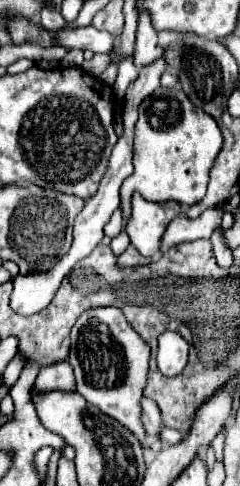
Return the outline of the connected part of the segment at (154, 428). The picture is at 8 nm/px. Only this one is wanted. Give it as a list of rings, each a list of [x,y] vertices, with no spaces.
[[[143,396],[141,398],[141,412],[143,412],[141,416],[143,416],[145,432],[149,436],[157,436],[159,434],[159,428],[161,428],[161,412],[159,412],[157,404],[151,398]]]

